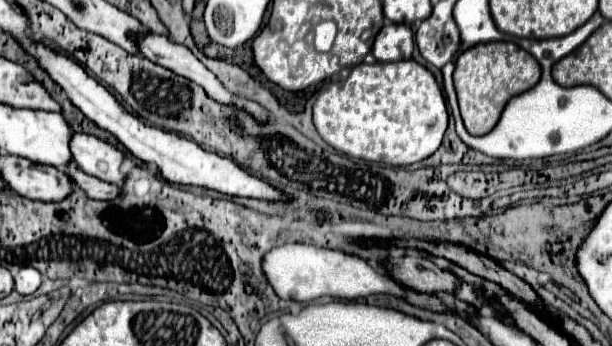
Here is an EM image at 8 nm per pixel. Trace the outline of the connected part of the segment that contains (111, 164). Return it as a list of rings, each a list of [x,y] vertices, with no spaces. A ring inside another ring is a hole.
[[[74,133],[70,149],[74,161],[84,173],[116,185],[124,181],[126,175],[120,173],[120,163],[124,161],[124,153],[118,151],[116,147],[86,133]]]

